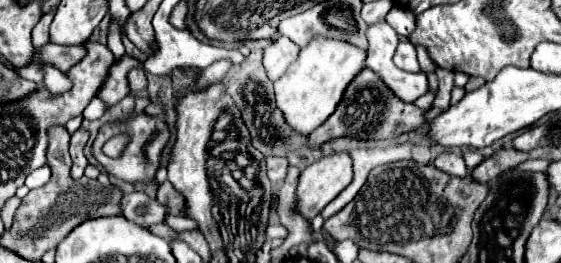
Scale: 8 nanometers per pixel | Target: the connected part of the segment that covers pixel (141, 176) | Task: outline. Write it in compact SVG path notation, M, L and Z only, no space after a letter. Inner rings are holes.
M142 114L142 116L136 116L136 118L126 120L126 122L104 124L104 126L100 128L98 136L96 136L96 142L94 142L94 146L92 146L92 152L94 152L94 156L98 158L98 162L108 170L110 176L116 176L116 178L120 178L120 180L138 184L138 182L146 182L146 180L154 178L154 174L156 174L156 170L158 170L158 162L160 162L162 148L166 146L168 138L170 138L170 130L168 130L168 126L166 126L164 120L150 118L150 116ZM118 134L128 134L128 136L130 136L130 144L126 144L126 148L124 148L124 152L122 152L120 158L110 158L110 156L106 156L106 154L102 152L102 146L104 146L110 138L114 138L114 136L118 136Z

